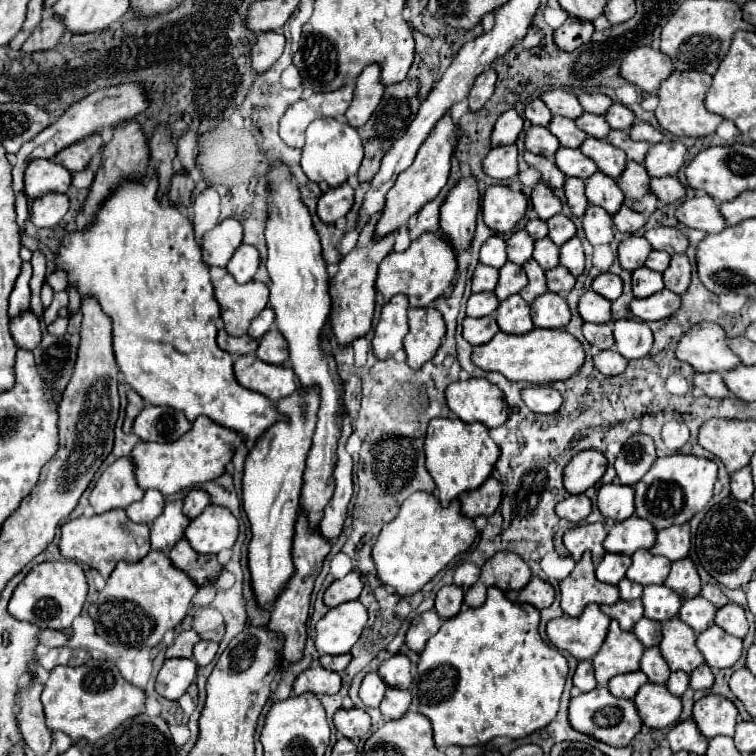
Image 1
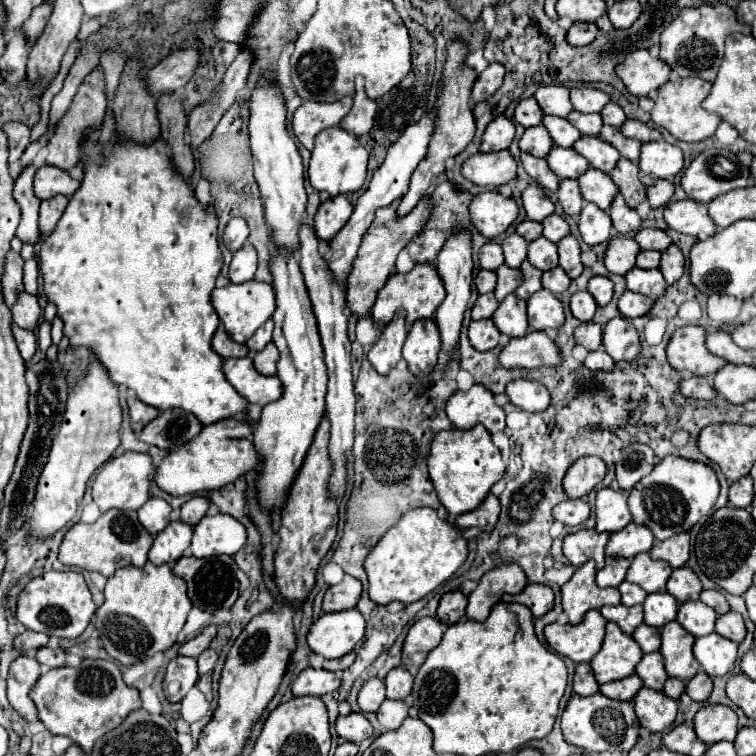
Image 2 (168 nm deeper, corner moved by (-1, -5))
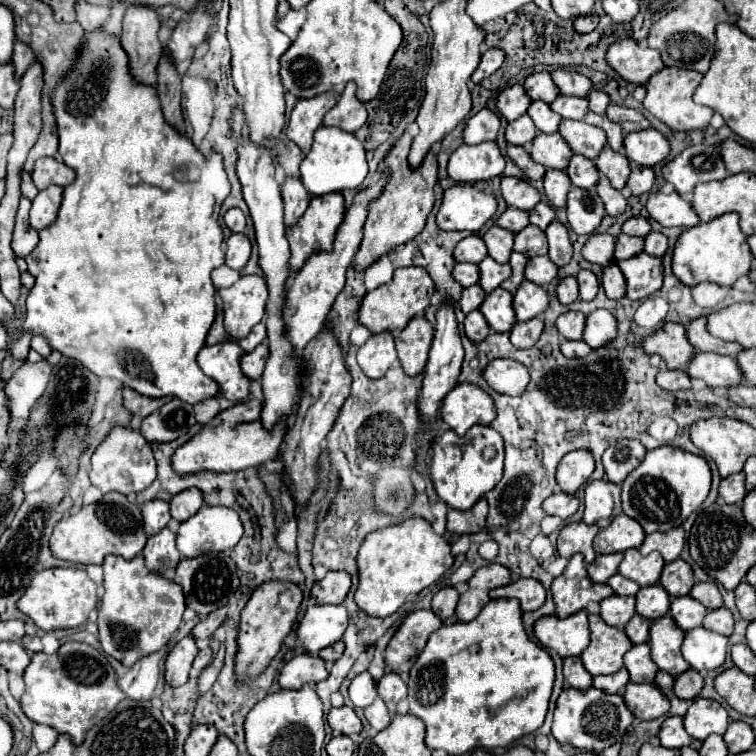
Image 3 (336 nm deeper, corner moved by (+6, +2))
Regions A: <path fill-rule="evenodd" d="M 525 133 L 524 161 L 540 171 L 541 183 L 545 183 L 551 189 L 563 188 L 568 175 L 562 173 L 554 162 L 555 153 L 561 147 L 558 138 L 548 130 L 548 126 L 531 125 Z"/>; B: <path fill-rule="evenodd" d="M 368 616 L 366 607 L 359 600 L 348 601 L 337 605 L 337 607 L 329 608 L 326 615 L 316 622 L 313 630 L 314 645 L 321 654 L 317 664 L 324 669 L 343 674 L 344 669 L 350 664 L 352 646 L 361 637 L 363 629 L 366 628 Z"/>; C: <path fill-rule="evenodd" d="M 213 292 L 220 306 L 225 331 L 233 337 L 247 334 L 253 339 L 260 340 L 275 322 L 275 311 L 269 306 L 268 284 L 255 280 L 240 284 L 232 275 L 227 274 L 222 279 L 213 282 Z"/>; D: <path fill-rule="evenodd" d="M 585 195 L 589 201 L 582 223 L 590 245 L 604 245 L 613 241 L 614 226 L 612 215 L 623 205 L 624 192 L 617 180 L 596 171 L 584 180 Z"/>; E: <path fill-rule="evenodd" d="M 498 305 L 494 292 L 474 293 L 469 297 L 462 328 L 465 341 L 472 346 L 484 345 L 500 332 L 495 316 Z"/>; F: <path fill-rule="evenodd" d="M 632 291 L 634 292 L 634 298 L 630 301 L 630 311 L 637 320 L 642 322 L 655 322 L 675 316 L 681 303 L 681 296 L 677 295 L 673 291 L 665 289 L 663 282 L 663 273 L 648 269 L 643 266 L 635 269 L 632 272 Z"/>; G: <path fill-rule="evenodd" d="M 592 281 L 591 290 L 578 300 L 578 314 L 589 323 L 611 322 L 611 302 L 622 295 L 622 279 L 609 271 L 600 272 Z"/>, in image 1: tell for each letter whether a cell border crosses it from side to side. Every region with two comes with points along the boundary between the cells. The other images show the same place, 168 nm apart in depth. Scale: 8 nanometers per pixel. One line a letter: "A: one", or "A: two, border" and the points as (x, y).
A: two, border (526, 150), (542, 154), (553, 161)
B: two, border (350, 653), (325, 653), (321, 655)
C: two, border (268, 306), (251, 321), (247, 333)
D: two, border (589, 204), (601, 206), (610, 216)
E: two, border (494, 314), (478, 317), (467, 316)
F: two, border (664, 289), (662, 288), (646, 297), (634, 298)
G: two, border (590, 290), (594, 290), (602, 297), (611, 301)

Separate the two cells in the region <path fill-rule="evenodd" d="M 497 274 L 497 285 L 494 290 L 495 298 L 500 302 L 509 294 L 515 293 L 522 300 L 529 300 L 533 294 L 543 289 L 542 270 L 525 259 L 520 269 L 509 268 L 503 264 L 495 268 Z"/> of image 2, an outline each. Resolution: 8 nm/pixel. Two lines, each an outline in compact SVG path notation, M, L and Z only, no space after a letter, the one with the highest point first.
M525 259L520 267L520 272L523 274L523 282L521 286L515 289L515 294L522 300L529 300L533 294L540 292L543 289L542 285L542 270L538 270L535 266Z
M506 264L495 268L495 271L497 274L497 285L494 290L494 296L500 303L506 296L513 294L518 286L521 286L523 274L520 269L509 268Z

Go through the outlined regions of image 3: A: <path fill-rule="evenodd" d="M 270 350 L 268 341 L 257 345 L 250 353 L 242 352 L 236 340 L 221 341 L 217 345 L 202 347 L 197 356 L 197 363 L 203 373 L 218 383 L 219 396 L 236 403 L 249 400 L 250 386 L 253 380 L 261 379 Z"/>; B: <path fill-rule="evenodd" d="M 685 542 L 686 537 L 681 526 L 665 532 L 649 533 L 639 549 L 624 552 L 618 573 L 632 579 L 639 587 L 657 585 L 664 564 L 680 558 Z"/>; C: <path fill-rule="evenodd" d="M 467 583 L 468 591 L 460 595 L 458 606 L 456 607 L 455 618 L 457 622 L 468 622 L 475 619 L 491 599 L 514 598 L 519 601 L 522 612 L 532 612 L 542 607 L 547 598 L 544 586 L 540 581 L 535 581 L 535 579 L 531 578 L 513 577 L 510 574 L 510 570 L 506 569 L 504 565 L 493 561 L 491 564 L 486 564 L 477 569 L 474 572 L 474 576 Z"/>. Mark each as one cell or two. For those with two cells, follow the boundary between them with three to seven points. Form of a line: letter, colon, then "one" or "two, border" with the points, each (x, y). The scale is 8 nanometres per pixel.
A: two, border (244, 353), (239, 359), (240, 369), (252, 380)
B: two, border (639, 549), (644, 555), (656, 551), (665, 562)
C: two, border (514, 577), (508, 584), (493, 588), (488, 593), (491, 598)

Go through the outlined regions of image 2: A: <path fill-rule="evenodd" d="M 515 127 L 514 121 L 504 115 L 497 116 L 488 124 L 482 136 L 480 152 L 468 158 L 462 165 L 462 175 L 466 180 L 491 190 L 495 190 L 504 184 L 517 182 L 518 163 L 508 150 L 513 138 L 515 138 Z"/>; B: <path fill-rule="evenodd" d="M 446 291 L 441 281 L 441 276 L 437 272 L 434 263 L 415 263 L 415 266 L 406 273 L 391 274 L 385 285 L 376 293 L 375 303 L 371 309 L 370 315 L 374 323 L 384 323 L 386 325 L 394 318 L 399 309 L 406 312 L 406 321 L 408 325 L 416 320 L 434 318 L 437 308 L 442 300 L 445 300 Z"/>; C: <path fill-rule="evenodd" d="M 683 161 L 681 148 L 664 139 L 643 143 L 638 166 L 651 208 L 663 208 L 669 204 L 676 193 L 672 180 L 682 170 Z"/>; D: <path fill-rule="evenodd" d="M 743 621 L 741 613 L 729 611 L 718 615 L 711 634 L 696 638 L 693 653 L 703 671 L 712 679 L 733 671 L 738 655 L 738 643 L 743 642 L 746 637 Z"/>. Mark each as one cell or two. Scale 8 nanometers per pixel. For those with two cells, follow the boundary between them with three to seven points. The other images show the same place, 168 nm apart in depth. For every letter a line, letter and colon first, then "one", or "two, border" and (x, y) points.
A: two, border (507, 149), (493, 151), (480, 152)
B: one
C: two, border (641, 175), (645, 174), (655, 178), (672, 179)
D: two, border (714, 631), (726, 637), (737, 643)

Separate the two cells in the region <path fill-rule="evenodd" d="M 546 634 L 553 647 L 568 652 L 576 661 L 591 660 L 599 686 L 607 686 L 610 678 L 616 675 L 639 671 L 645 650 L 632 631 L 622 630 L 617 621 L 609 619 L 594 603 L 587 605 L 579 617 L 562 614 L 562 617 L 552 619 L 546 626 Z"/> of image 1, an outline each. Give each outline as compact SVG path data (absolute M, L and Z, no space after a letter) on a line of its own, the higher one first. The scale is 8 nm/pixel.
M591 603L584 608L579 617L570 617L562 614L562 617L554 618L546 626L546 634L551 645L559 651L568 652L576 661L593 659L598 650L604 644L611 619L602 612L598 604Z
M611 620L604 644L591 659L599 686L607 686L611 677L639 671L645 647L632 631L624 631Z

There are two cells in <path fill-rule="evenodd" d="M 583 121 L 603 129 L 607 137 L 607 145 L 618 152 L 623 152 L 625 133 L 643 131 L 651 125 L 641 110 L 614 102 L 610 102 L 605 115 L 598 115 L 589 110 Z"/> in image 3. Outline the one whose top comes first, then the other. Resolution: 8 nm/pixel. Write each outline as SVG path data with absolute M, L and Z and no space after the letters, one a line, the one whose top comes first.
M610 102L605 115L610 121L617 123L625 133L643 131L651 125L641 110L632 109L625 104Z
M590 110L584 116L583 121L603 129L607 137L607 145L609 145L613 151L623 152L623 137L625 132L623 132L617 123L610 121L606 115L598 115Z

